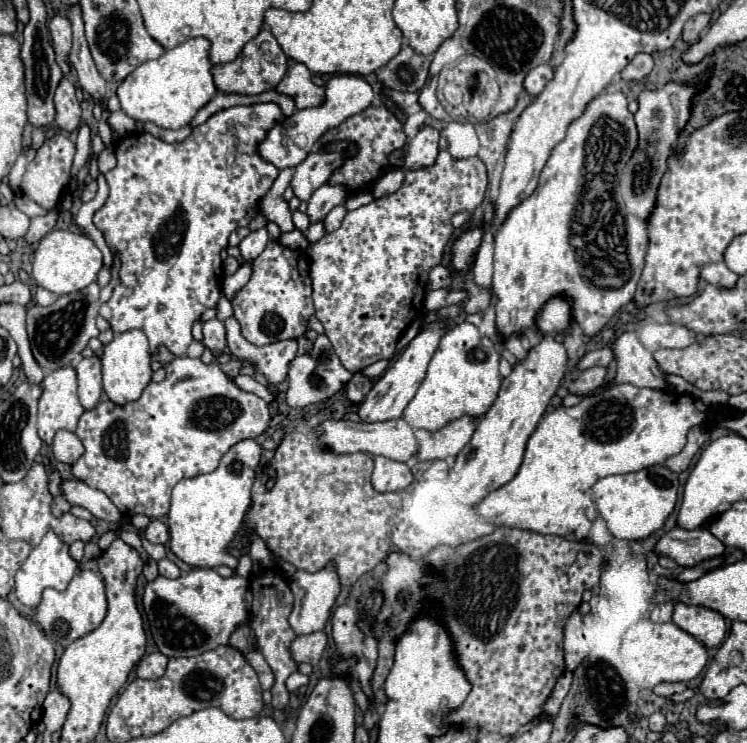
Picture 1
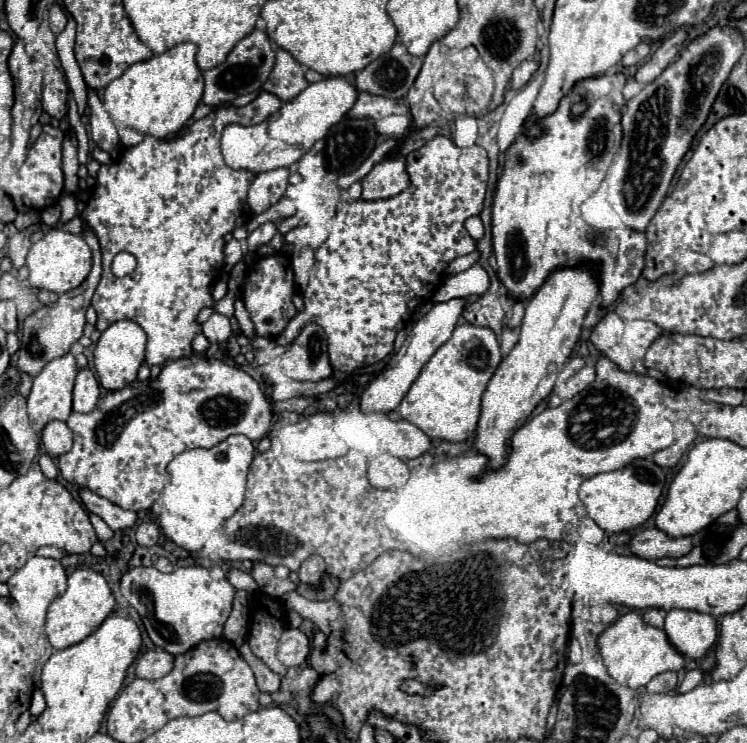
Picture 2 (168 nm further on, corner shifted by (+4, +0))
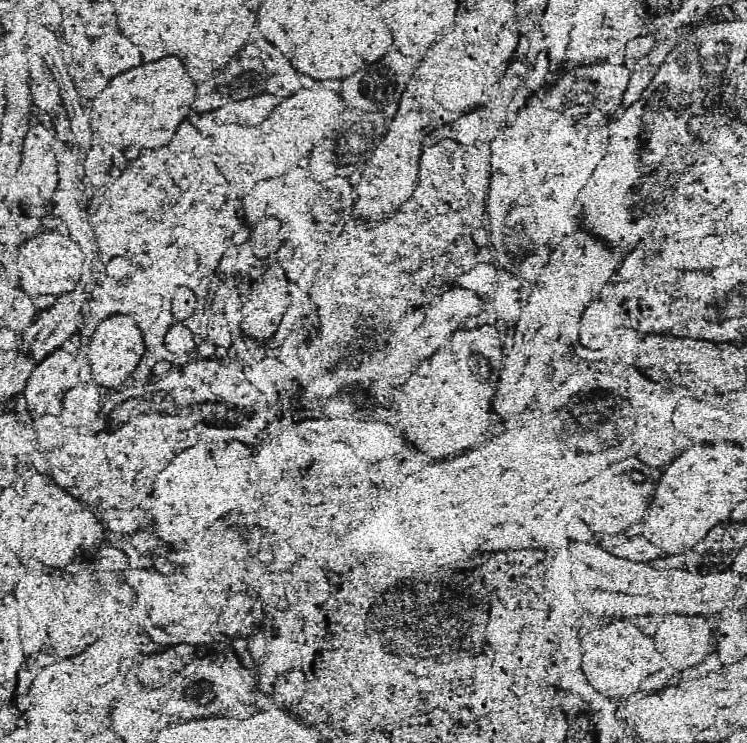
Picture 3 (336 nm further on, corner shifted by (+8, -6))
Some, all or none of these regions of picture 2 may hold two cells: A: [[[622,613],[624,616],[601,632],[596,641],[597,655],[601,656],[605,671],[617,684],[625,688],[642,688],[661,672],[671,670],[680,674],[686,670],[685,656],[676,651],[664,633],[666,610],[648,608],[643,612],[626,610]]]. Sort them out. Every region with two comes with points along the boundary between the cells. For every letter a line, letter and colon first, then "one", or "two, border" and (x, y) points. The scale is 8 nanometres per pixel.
A: two, border (642, 612), (641, 618), (645, 622), (662, 629)

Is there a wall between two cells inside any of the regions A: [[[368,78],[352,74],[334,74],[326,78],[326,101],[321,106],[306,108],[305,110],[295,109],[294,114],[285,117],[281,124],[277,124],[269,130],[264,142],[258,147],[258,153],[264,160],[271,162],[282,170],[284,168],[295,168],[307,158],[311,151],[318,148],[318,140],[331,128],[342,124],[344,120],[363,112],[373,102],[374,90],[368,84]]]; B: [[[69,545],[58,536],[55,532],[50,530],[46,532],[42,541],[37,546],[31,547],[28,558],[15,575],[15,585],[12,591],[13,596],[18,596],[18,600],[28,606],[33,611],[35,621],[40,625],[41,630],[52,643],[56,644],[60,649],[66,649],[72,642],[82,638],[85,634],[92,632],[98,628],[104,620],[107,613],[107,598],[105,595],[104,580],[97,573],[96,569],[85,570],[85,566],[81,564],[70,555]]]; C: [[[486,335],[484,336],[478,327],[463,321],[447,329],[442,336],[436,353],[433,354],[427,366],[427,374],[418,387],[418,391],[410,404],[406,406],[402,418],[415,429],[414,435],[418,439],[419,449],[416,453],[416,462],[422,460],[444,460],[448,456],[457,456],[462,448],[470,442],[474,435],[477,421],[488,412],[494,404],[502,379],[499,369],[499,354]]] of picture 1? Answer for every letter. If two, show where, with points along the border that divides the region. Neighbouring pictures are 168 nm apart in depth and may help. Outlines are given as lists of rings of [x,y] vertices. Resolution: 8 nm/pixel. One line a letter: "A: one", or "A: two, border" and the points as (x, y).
A: one
B: two, border (80, 566), (62, 590), (46, 588), (32, 610)
C: two, border (478, 419), (474, 415), (466, 414), (452, 419), (433, 431), (423, 428), (415, 429)

